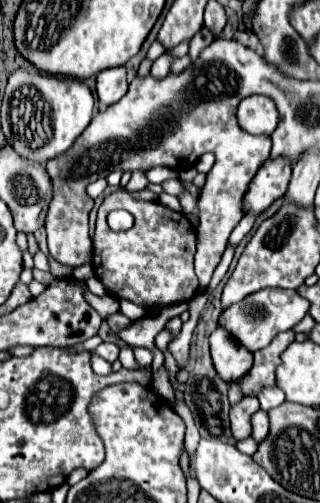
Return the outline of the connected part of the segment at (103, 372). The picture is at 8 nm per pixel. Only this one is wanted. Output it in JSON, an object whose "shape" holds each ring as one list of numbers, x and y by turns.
{"shape":[[92,354,92,366,94,366,94,372,100,374,100,376,108,376,112,374,112,364,110,362,104,362,100,356]]}

